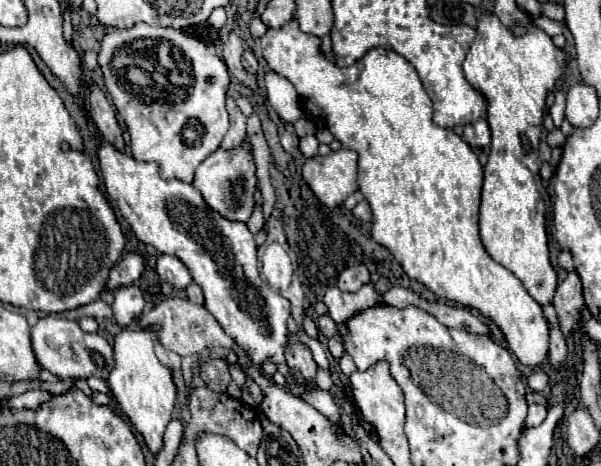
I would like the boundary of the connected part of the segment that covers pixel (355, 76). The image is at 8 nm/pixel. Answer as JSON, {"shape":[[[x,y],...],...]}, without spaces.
{"shape":[[[287,21],[281,29],[267,29],[261,37],[267,65],[293,83],[303,109],[311,115],[323,115],[327,129],[343,143],[345,149],[359,153],[359,189],[371,205],[373,229],[377,243],[387,247],[409,279],[431,289],[439,299],[449,299],[477,309],[489,317],[505,335],[509,349],[525,367],[541,367],[549,357],[549,321],[543,307],[523,289],[521,281],[495,263],[485,251],[479,237],[479,199],[483,185],[483,167],[471,147],[451,129],[437,127],[431,119],[431,99],[413,69],[401,55],[387,49],[371,49],[351,67],[337,67],[319,53],[319,37],[309,37],[297,29],[297,21]]]}

